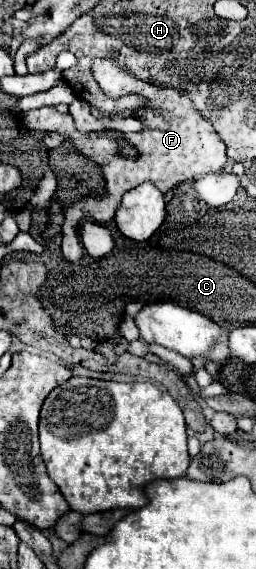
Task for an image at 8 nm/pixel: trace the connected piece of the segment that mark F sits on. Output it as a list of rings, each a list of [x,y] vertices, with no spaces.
[[[97,58],[97,62],[93,62],[93,76],[101,84],[101,88],[105,92],[109,92],[109,96],[113,96],[113,98],[119,98],[125,94],[139,94],[145,100],[143,106],[133,110],[133,118],[143,122],[143,130],[123,136],[123,142],[133,146],[139,152],[139,158],[121,156],[117,138],[111,138],[107,134],[97,134],[97,132],[81,134],[75,128],[75,120],[69,112],[59,114],[55,108],[39,108],[39,110],[29,110],[29,112],[17,114],[17,122],[21,128],[41,130],[41,132],[59,132],[83,156],[91,158],[103,170],[103,178],[105,178],[105,192],[103,194],[85,196],[79,202],[65,206],[63,252],[65,252],[65,258],[69,262],[79,260],[83,254],[81,236],[79,236],[81,224],[87,220],[93,220],[97,224],[109,222],[113,218],[119,202],[121,202],[121,196],[127,190],[139,186],[141,182],[153,182],[163,194],[167,194],[169,190],[177,188],[185,180],[191,180],[195,176],[209,174],[209,172],[211,174],[219,172],[227,162],[223,140],[215,132],[213,124],[197,112],[197,108],[193,106],[193,102],[189,100],[187,94],[181,94],[173,88],[161,88],[161,86],[153,86],[147,82],[139,82],[137,78],[133,78],[125,68],[121,68],[113,60]]]

